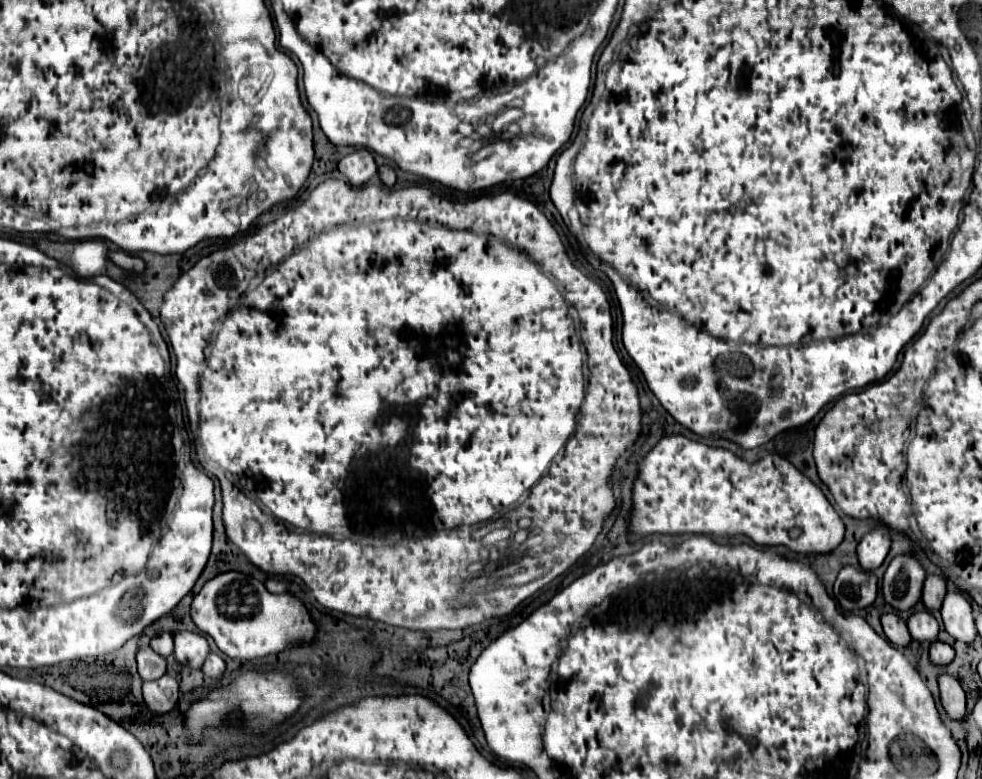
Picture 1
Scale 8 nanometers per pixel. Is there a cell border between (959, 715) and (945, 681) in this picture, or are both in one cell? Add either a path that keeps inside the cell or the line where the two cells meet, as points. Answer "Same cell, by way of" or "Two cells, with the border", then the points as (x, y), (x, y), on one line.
Same cell, by way of (949, 698)

